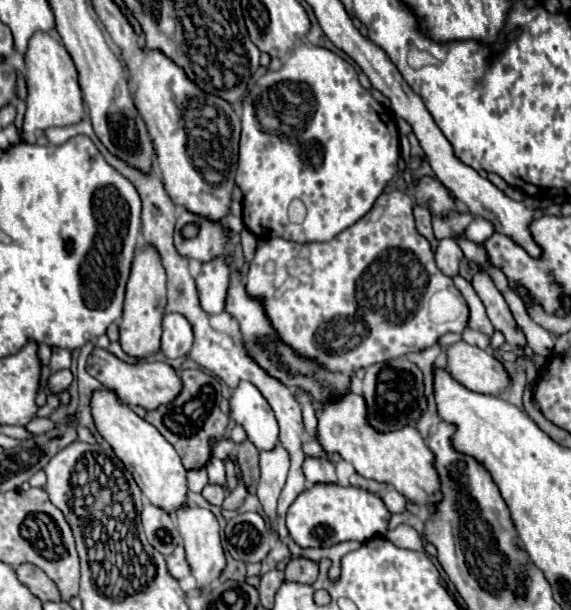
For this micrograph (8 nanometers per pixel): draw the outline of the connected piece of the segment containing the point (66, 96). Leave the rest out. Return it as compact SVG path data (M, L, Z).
M36 33L30 39L28 51L24 55L28 67L28 109L24 117L24 141L34 143L34 131L48 129L48 127L64 127L76 125L86 117L84 95L78 83L78 73L72 57L64 49L62 41L50 33Z

